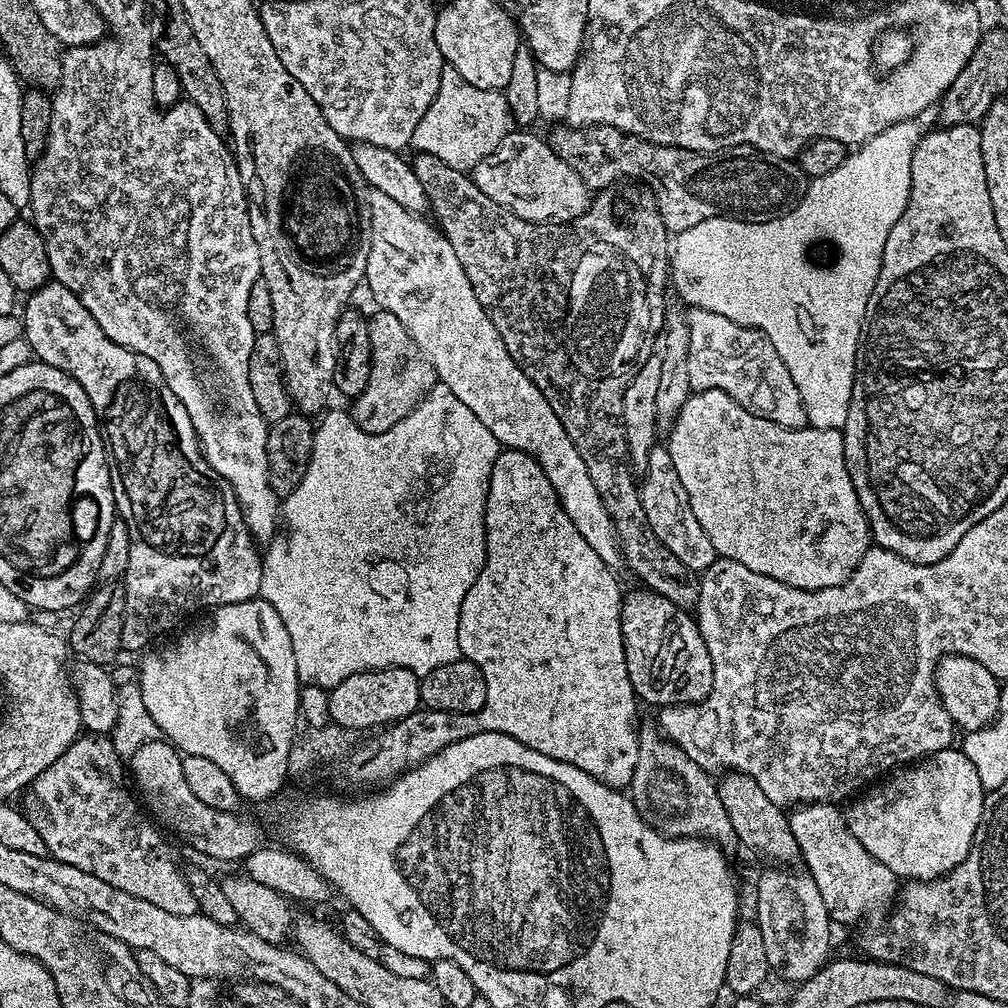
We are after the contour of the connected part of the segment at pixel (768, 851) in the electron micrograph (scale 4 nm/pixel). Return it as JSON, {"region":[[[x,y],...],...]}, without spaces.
{"region":[[[728,772],[719,777],[716,793],[722,798],[722,806],[726,806],[726,818],[730,818],[730,826],[734,826],[734,834],[741,845],[745,844],[750,851],[757,852],[762,859],[768,860],[764,862],[800,860],[800,847],[798,842],[794,842],[785,809],[770,802],[754,778],[741,772]]]}

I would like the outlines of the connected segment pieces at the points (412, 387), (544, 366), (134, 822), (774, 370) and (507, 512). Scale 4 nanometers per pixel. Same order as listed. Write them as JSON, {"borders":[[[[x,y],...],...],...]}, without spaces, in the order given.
{"borders":[[[[376,310],[368,316],[368,329],[372,347],[370,378],[366,382],[366,390],[351,401],[352,420],[364,434],[385,432],[402,422],[402,418],[406,418],[406,414],[410,414],[438,382],[432,364],[394,314]]],[[[420,154],[415,158],[418,182],[422,182],[422,190],[426,192],[428,208],[433,212],[431,215],[450,246],[454,246],[454,254],[458,254],[458,262],[462,262],[462,270],[466,270],[466,278],[470,278],[470,286],[482,310],[486,310],[490,322],[494,322],[494,330],[498,330],[510,358],[514,358],[526,378],[538,386],[552,408],[560,406],[560,384],[592,386],[590,479],[606,506],[606,514],[610,514],[623,563],[628,563],[629,570],[640,579],[643,587],[662,594],[662,598],[670,598],[674,606],[695,609],[700,593],[697,573],[682,566],[682,562],[678,562],[678,558],[674,558],[674,554],[658,542],[658,534],[650,530],[646,510],[642,510],[640,489],[637,481],[632,481],[634,473],[624,433],[624,391],[637,368],[653,355],[652,343],[655,340],[657,343],[664,327],[664,295],[670,282],[662,282],[661,285],[660,274],[652,274],[648,278],[642,274],[636,276],[634,268],[630,272],[624,256],[620,256],[622,264],[614,268],[614,254],[610,254],[612,242],[602,236],[602,226],[592,226],[589,208],[578,218],[567,222],[519,220],[509,208],[486,198],[467,171],[450,166],[432,154]]],[[[81,735],[58,762],[32,781],[28,821],[42,834],[51,859],[78,866],[78,870],[86,870],[86,874],[94,874],[118,890],[129,890],[128,876],[140,876],[134,885],[138,898],[170,914],[197,915],[198,898],[194,898],[187,875],[182,868],[180,872],[167,842],[160,837],[161,829],[145,815],[137,797],[120,785],[121,760],[107,735]]],[[[692,308],[686,319],[690,332],[688,365],[693,389],[722,390],[748,411],[765,416],[784,428],[809,427],[798,386],[794,386],[786,362],[782,362],[765,332],[759,328],[747,328],[705,308]]],[[[515,450],[501,451],[499,458],[494,462],[492,467],[492,477],[488,483],[488,497],[486,498],[486,510],[484,511],[484,533],[486,534],[486,562],[482,566],[482,574],[478,574],[478,578],[474,582],[474,586],[470,586],[470,590],[466,590],[466,598],[462,598],[462,614],[458,618],[458,646],[463,659],[474,662],[474,666],[478,666],[478,670],[482,674],[482,678],[486,682],[486,702],[482,706],[482,726],[486,726],[491,732],[498,734],[506,734],[510,738],[514,738],[518,744],[524,749],[538,754],[546,754],[548,760],[557,760],[570,768],[577,768],[586,774],[590,774],[598,782],[602,782],[608,788],[627,789],[631,785],[634,778],[634,766],[638,766],[638,723],[636,724],[636,704],[638,705],[638,697],[636,691],[632,689],[630,682],[630,674],[626,670],[626,654],[624,653],[624,643],[622,642],[622,622],[620,621],[620,605],[622,603],[622,591],[620,592],[620,584],[616,581],[613,569],[606,562],[602,562],[602,558],[598,558],[598,554],[594,554],[594,549],[588,543],[586,538],[582,538],[582,534],[578,534],[574,522],[570,522],[570,518],[566,514],[566,510],[560,505],[560,499],[556,496],[555,490],[550,486],[550,482],[546,478],[546,474],[538,466],[538,462],[532,456],[527,456],[525,452]]]]}

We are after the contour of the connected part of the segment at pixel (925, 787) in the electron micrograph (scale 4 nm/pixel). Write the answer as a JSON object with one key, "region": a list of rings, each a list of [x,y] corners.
{"region":[[[949,746],[893,771],[887,778],[873,783],[859,798],[853,799],[852,809],[846,812],[848,829],[870,855],[882,862],[882,866],[890,866],[897,878],[936,880],[966,858],[982,815],[985,793],[982,782],[978,782],[978,770],[974,770],[970,758],[966,758],[959,747]]]}

